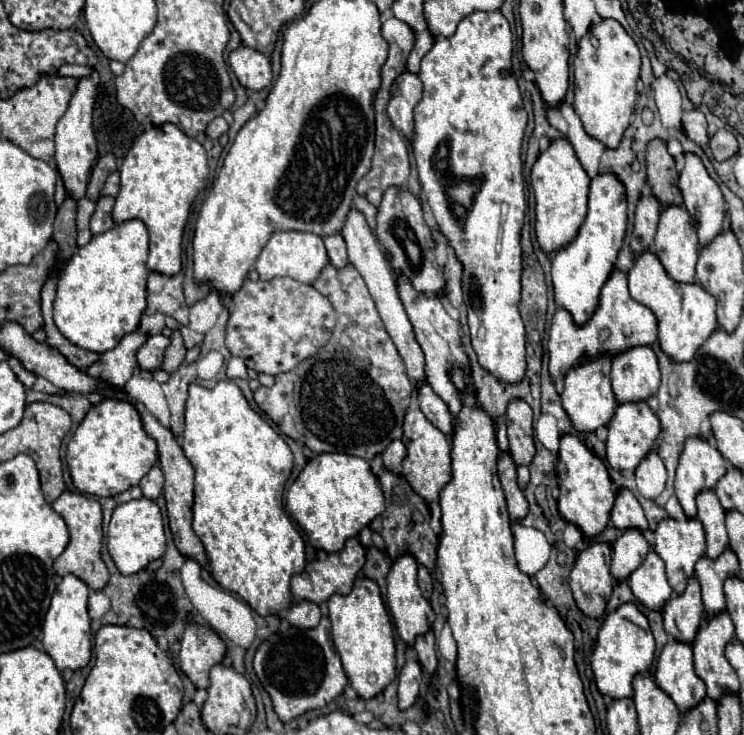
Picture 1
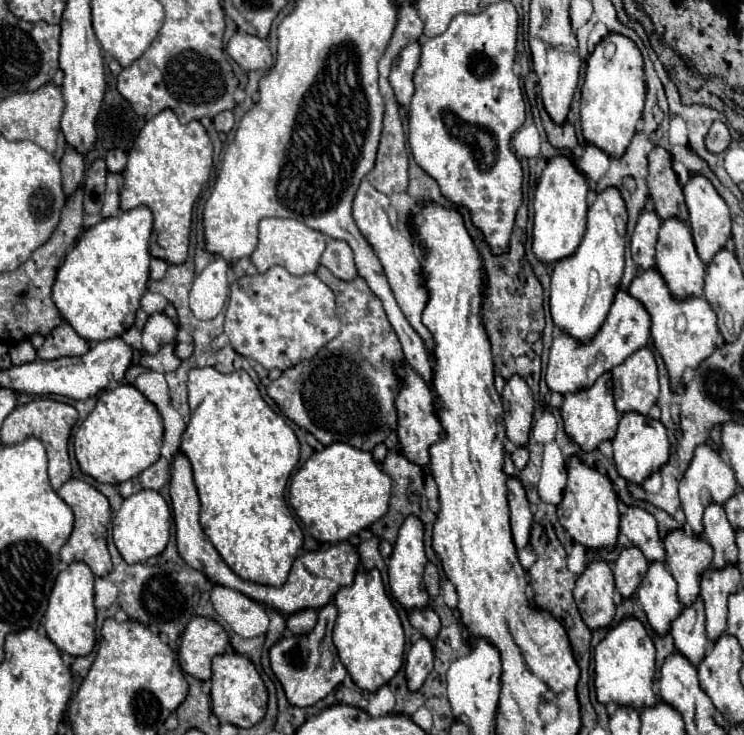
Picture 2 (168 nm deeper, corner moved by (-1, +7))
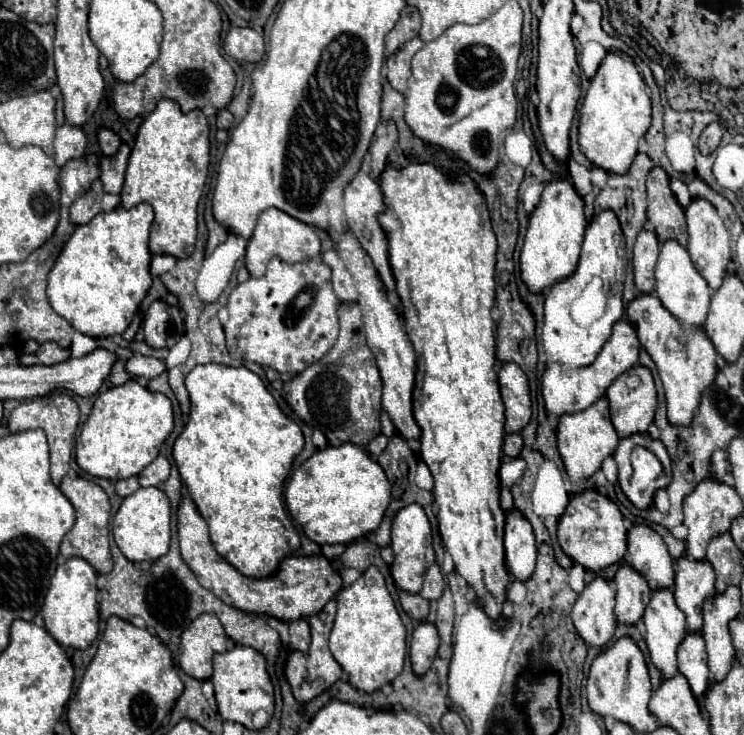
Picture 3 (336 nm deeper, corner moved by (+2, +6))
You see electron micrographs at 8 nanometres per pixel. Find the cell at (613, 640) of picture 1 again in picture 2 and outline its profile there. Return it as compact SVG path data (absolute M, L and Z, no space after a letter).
M627 617L615 625L605 639L595 647L595 691L599 703L615 701L617 705L629 705L643 709L655 705L657 697L653 693L655 677L655 645L645 625L637 617Z

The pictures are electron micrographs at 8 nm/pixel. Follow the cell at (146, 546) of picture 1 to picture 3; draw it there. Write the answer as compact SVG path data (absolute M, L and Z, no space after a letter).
M140 488L122 500L122 506L112 520L114 542L130 562L158 560L168 552L170 546L170 514L170 500L160 488Z

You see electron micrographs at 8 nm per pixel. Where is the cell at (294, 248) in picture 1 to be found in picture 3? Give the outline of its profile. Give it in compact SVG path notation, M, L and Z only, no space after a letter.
M268 208L260 214L260 220L258 220L250 240L248 240L246 268L248 268L250 276L254 276L254 278L262 276L266 264L274 256L278 256L284 262L306 262L306 260L318 258L320 256L320 238L310 224L300 222L278 208Z

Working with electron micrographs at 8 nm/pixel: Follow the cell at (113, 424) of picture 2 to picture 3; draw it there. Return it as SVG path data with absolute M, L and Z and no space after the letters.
M128 380L126 384L114 386L96 398L76 440L76 462L84 472L96 478L122 480L138 476L158 456L160 446L172 430L174 412L170 398L148 390L136 380Z

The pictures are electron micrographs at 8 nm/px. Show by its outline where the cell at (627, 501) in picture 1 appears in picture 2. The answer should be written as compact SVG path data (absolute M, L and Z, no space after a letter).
M627 507L625 515L621 515L621 533L643 551L647 561L663 561L665 549L659 543L661 537L657 533L655 517L639 507Z

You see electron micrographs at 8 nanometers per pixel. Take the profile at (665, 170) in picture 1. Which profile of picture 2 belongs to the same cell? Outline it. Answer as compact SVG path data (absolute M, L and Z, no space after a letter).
M655 147L649 153L649 175L647 175L649 195L655 203L657 215L665 221L669 217L689 219L683 189L675 171L671 169L671 153L663 147Z

